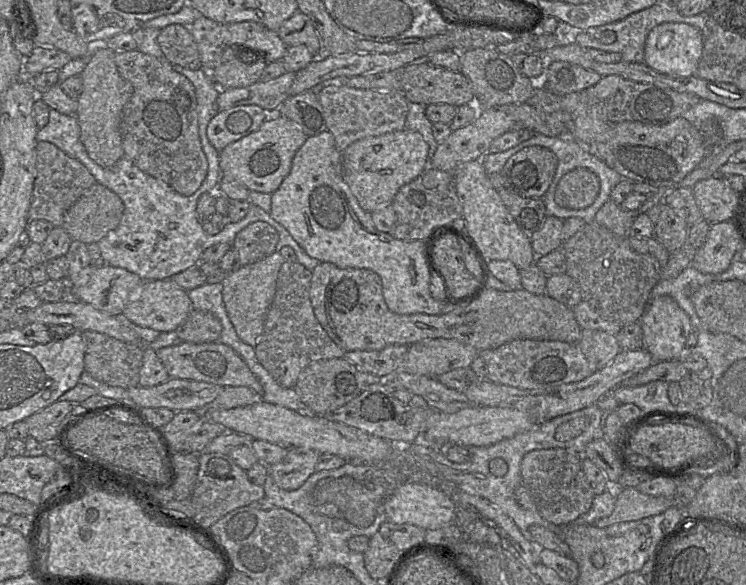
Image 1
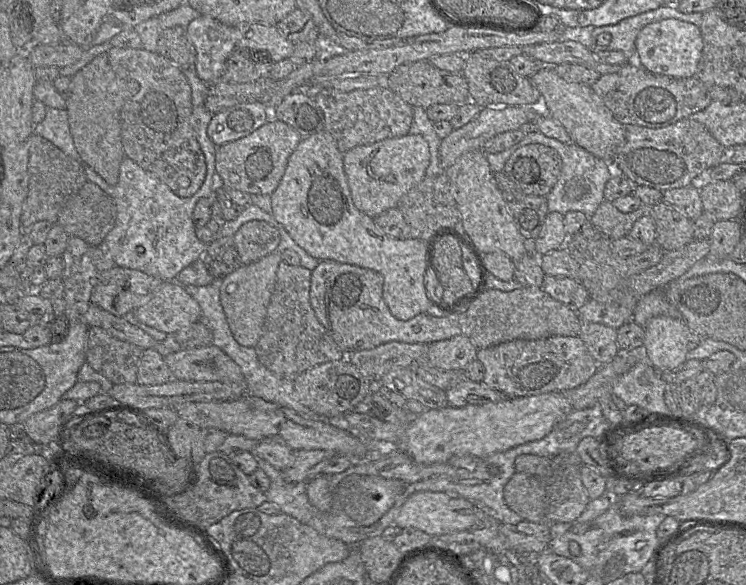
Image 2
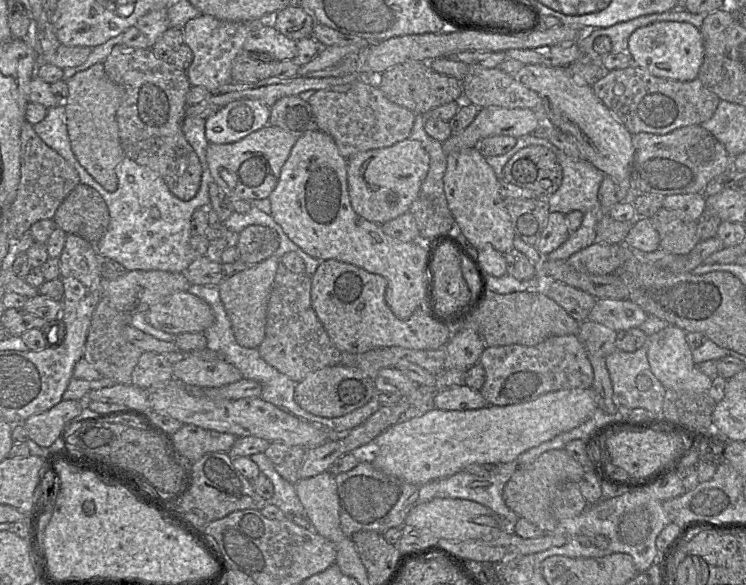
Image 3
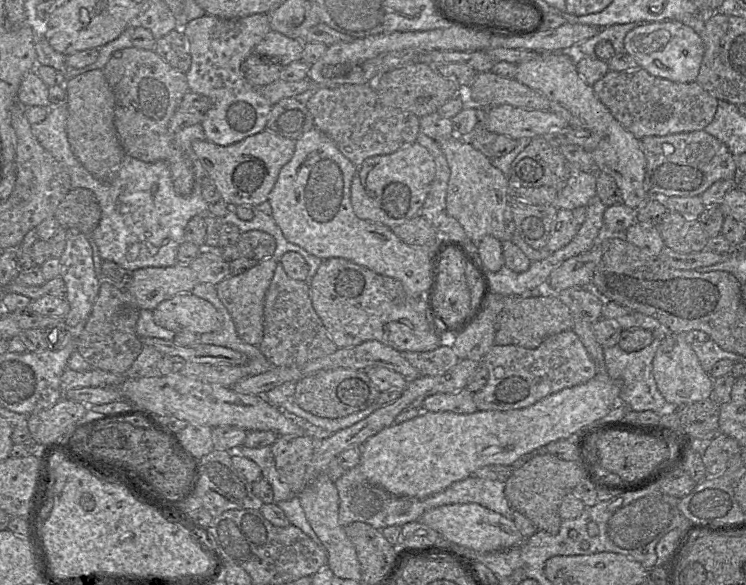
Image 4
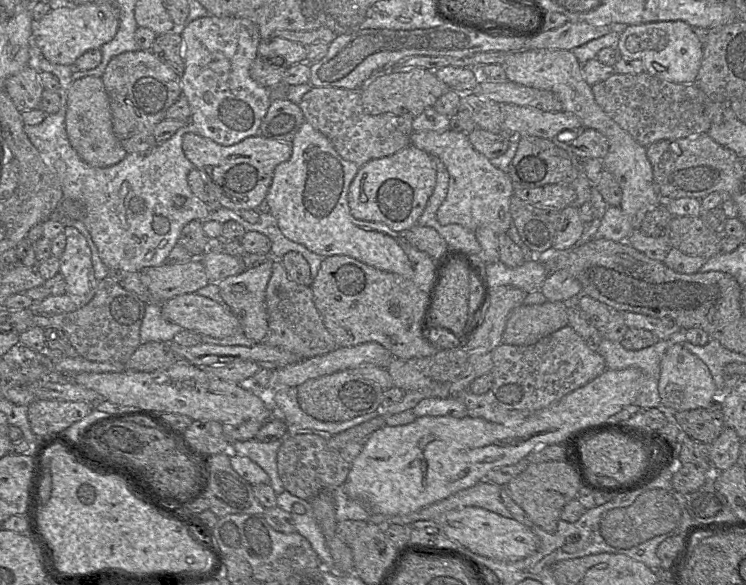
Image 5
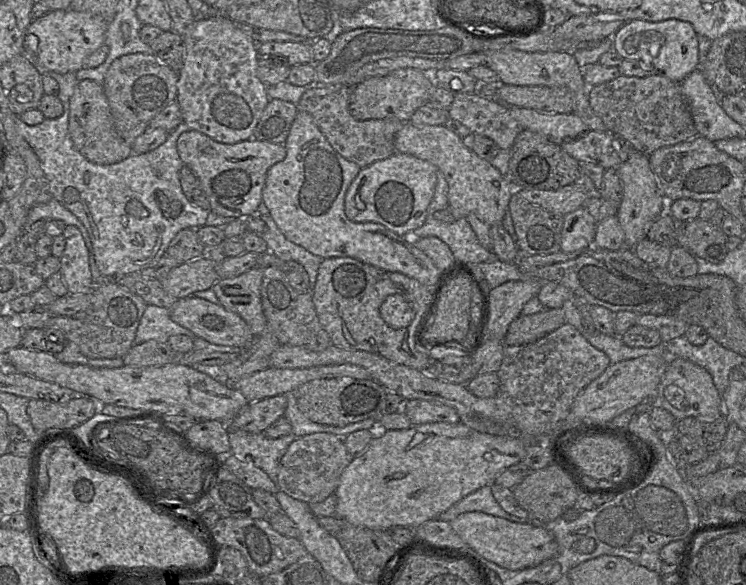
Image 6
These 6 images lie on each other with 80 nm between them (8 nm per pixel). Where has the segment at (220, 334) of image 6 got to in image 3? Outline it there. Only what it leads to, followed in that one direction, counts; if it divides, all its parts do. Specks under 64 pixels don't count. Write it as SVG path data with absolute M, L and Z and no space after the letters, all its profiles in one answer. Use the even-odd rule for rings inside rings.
M187 291L164 297L151 306L145 316L151 326L173 336L203 333L215 321L211 307Z

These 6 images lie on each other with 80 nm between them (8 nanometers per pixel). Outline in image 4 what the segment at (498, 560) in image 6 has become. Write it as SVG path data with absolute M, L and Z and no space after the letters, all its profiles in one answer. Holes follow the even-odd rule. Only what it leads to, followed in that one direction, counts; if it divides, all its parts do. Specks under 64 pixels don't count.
M476 503L449 504L431 508L422 514L418 522L437 531L450 543L477 553L509 549L525 541L513 520Z

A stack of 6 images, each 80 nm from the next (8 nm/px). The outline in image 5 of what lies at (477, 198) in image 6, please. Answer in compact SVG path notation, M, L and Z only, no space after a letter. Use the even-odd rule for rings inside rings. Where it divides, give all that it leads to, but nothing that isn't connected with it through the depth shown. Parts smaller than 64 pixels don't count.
M450 128L443 131L415 131L411 136L411 145L439 158L448 171L447 196L437 210L437 220L441 225L459 224L472 231L486 227L497 235L507 232L512 224L510 199L514 185L508 173L494 167L488 158L474 149L468 134Z

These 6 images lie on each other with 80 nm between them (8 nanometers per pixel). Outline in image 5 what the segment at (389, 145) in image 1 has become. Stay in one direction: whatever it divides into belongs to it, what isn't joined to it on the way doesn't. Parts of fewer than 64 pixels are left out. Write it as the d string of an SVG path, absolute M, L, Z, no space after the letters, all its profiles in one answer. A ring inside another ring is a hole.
M409 145L359 167L348 190L350 212L358 220L381 222L397 233L405 233L417 224L435 185L434 158Z

